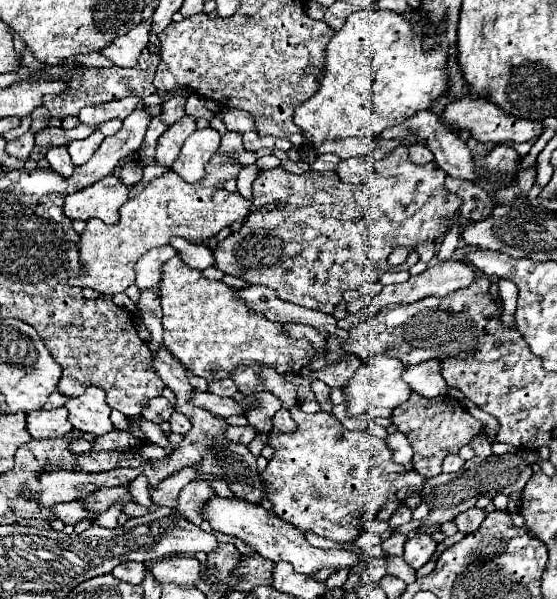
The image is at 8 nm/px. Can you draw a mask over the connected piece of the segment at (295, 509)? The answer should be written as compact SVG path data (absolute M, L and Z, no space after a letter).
M241 365L231 377L235 379L237 389L245 395L251 395L255 391L269 391L275 397L279 397L283 401L283 407L291 411L291 417L295 419L299 427L297 433L287 433L287 435L269 433L269 445L275 449L275 455L267 463L261 475L263 475L263 481L269 485L267 499L273 503L275 515L291 523L301 533L313 531L321 537L327 537L339 543L355 541L357 535L363 531L365 523L373 519L385 503L391 503L391 501L403 503L411 495L421 495L419 485L423 485L425 477L413 471L411 465L409 467L397 465L391 459L391 449L385 443L385 439L373 437L367 431L347 431L331 413L323 413L323 411L315 415L303 413L297 403L297 389L289 381L285 381L285 377L279 375L275 369L269 369L267 365Z

